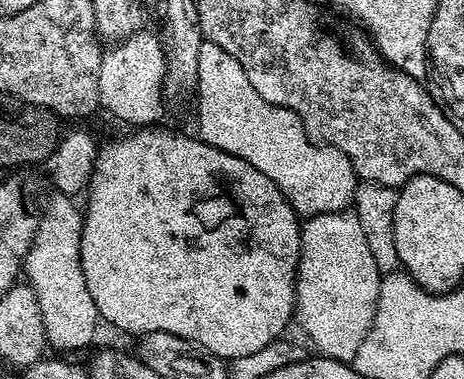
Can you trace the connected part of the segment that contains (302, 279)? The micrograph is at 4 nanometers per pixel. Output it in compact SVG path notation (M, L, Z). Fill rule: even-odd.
M353 209L309 215L301 228L298 275L294 278L296 326L298 322L321 357L353 363L368 328L372 328L383 275L372 260L372 248L368 248Z

